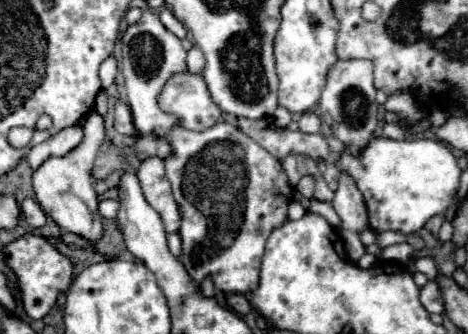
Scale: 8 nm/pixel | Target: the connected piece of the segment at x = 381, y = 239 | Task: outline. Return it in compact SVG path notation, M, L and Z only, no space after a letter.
M392 230L378 234L378 244L380 246L392 246L396 242L406 242L406 236L400 234L400 232L392 232Z

